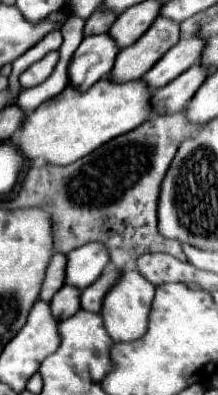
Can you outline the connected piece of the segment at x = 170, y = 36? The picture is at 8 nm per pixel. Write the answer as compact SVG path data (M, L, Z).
M157 18L153 26L133 44L123 48L117 54L115 66L111 70L111 78L115 82L127 82L135 78L143 78L159 58L179 42L179 24L169 18Z

